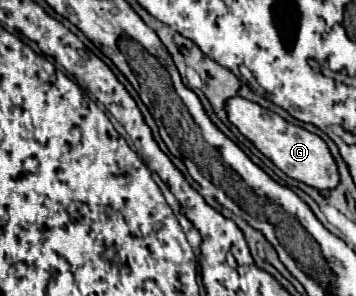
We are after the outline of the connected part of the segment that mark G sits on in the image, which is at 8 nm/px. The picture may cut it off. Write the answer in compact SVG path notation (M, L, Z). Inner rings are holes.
M234 97L232 101L228 101L228 117L240 129L240 133L246 135L288 177L302 181L314 189L334 189L340 183L336 161L322 137L306 131L304 127L288 123L280 115L242 97Z

